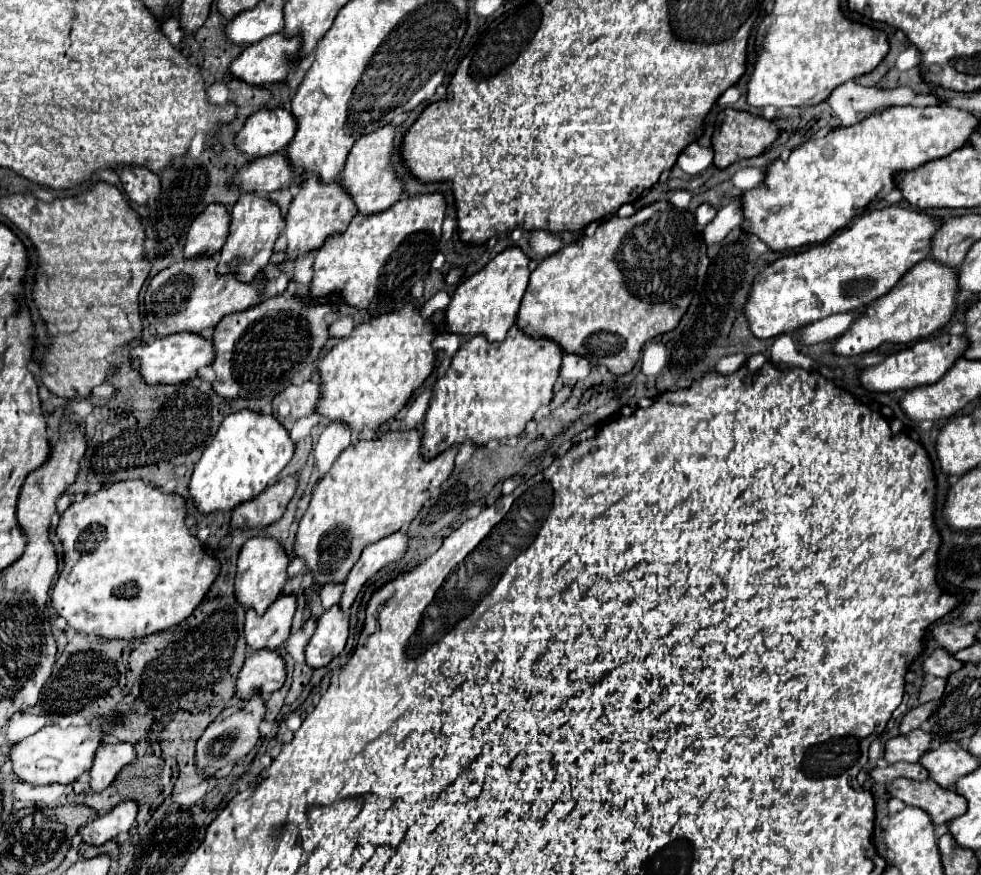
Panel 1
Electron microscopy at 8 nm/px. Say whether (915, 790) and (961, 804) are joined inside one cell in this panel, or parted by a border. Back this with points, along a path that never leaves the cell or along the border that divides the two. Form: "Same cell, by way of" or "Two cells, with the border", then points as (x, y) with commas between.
Same cell, by way of (932, 798), (946, 794)

